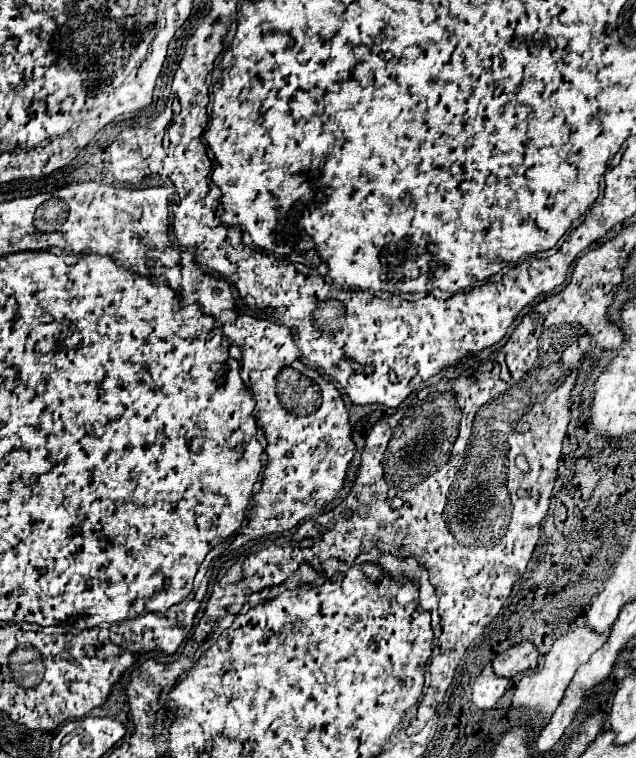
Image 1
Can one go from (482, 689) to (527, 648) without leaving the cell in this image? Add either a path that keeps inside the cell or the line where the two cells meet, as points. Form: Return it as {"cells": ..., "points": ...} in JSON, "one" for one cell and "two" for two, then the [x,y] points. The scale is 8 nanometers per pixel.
{"cells":"two","points":[[492,663],[493,670],[495,671],[495,674],[497,676],[510,679]]}

